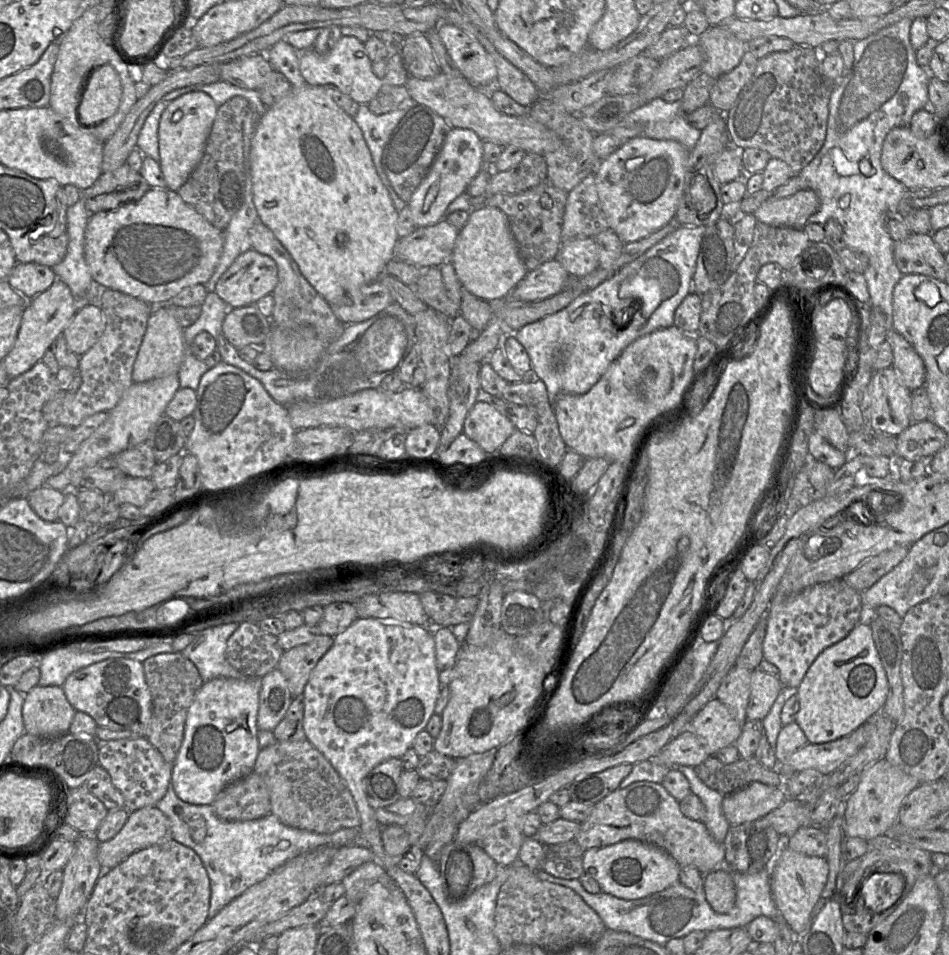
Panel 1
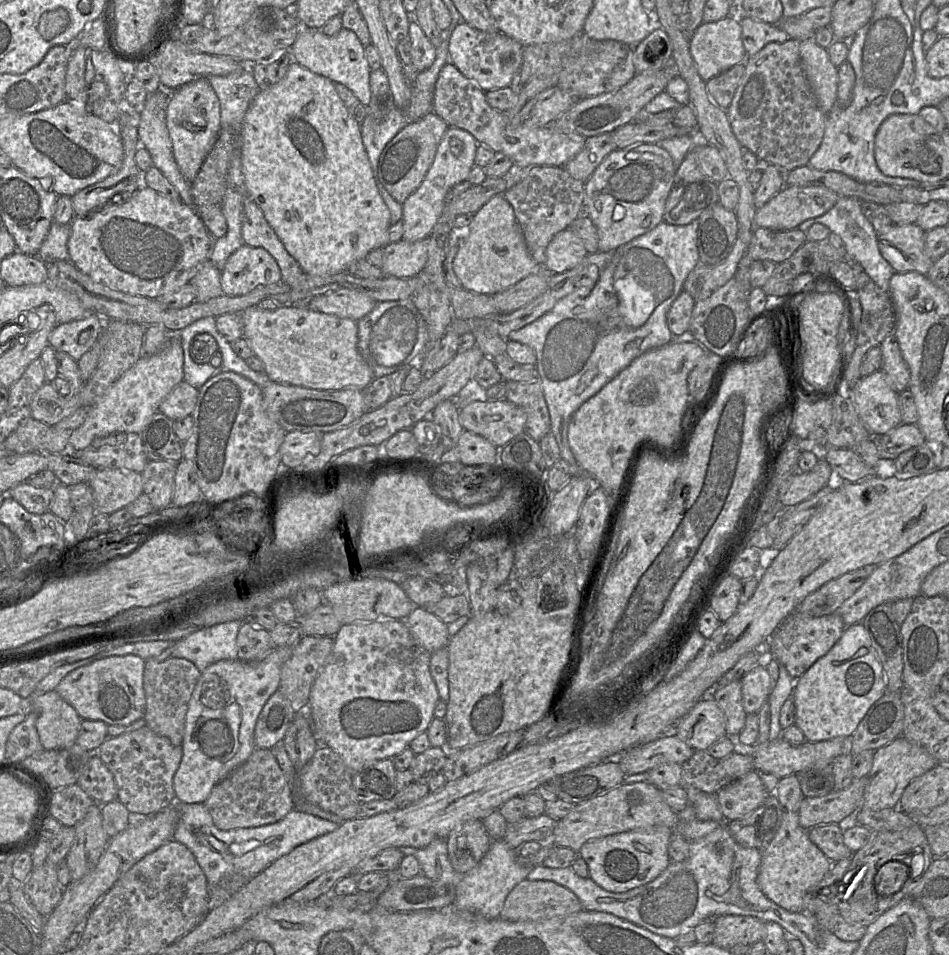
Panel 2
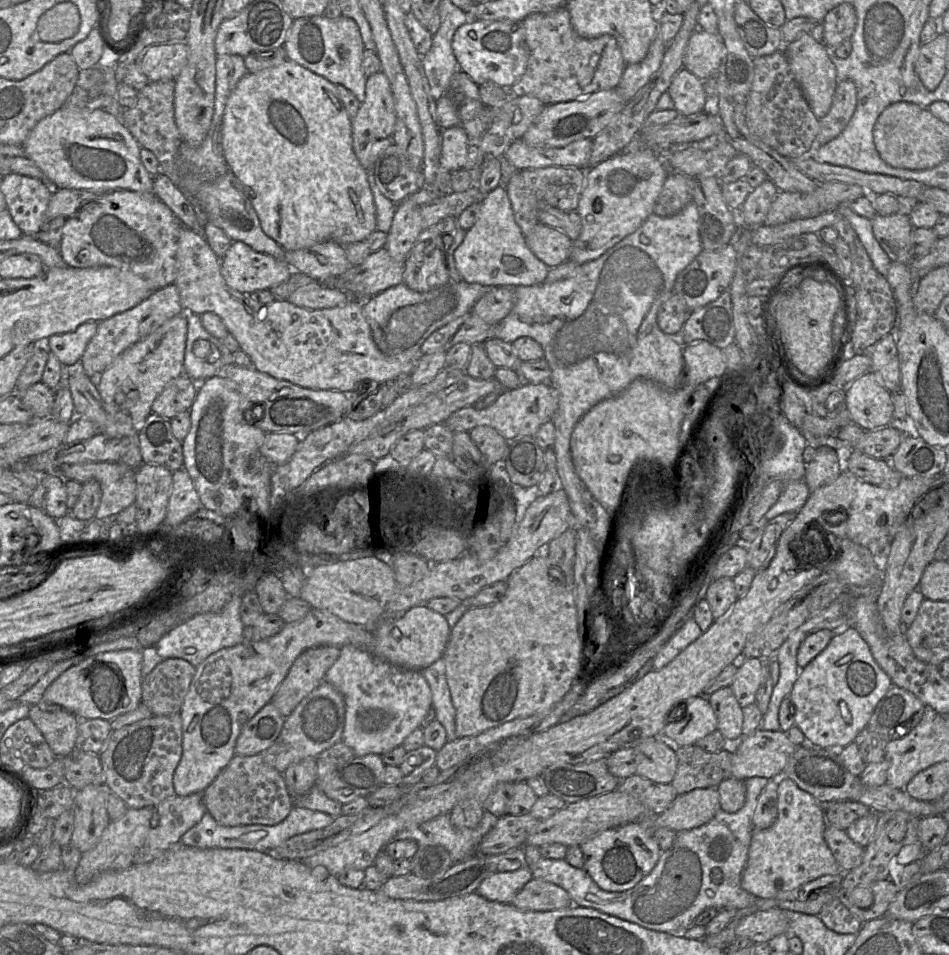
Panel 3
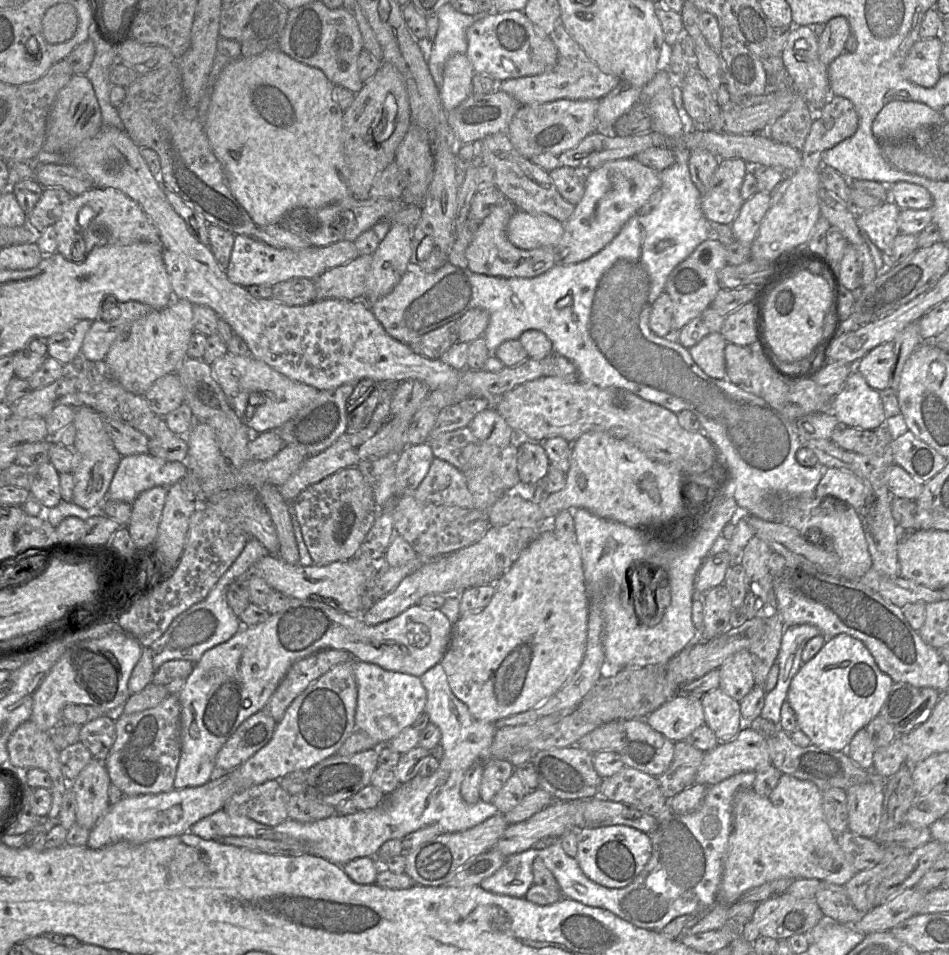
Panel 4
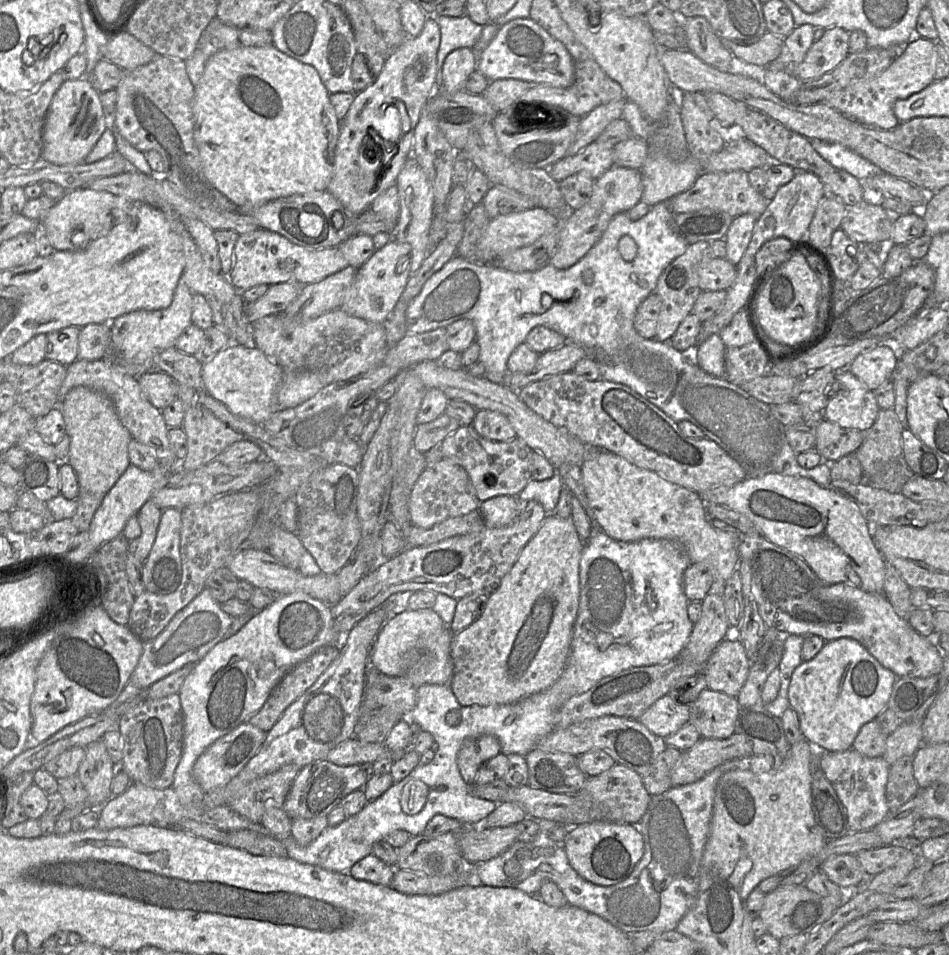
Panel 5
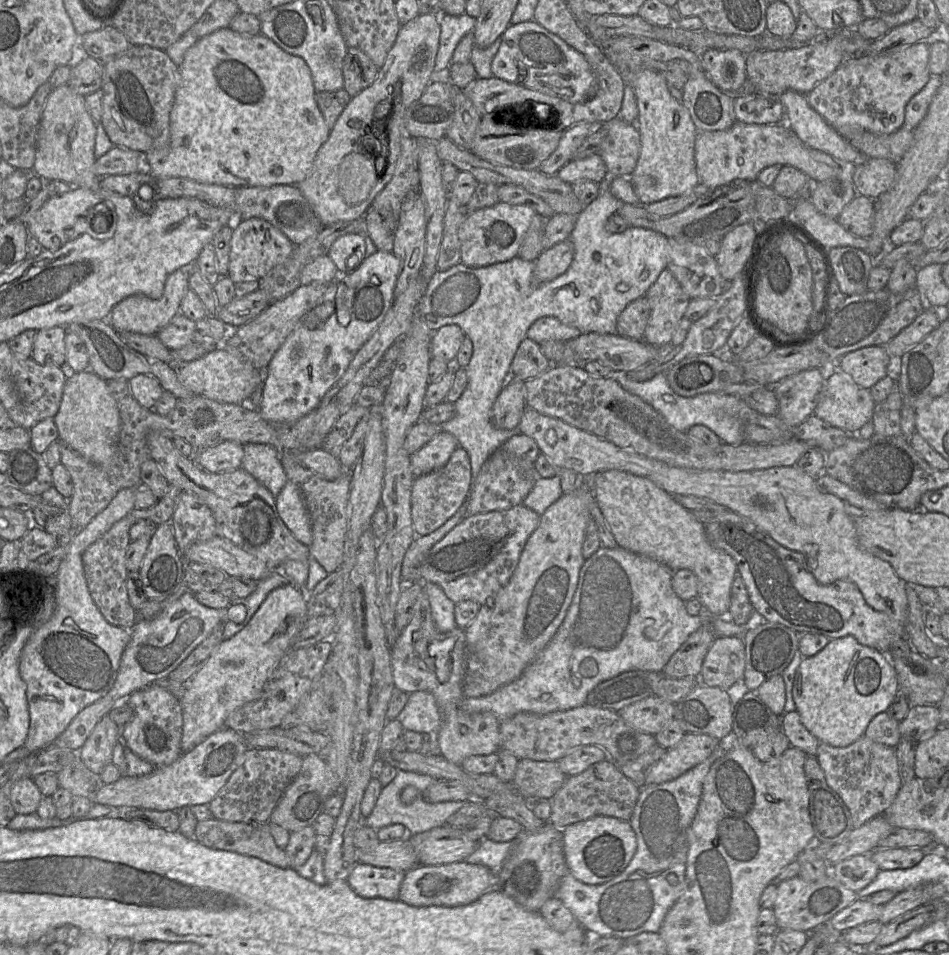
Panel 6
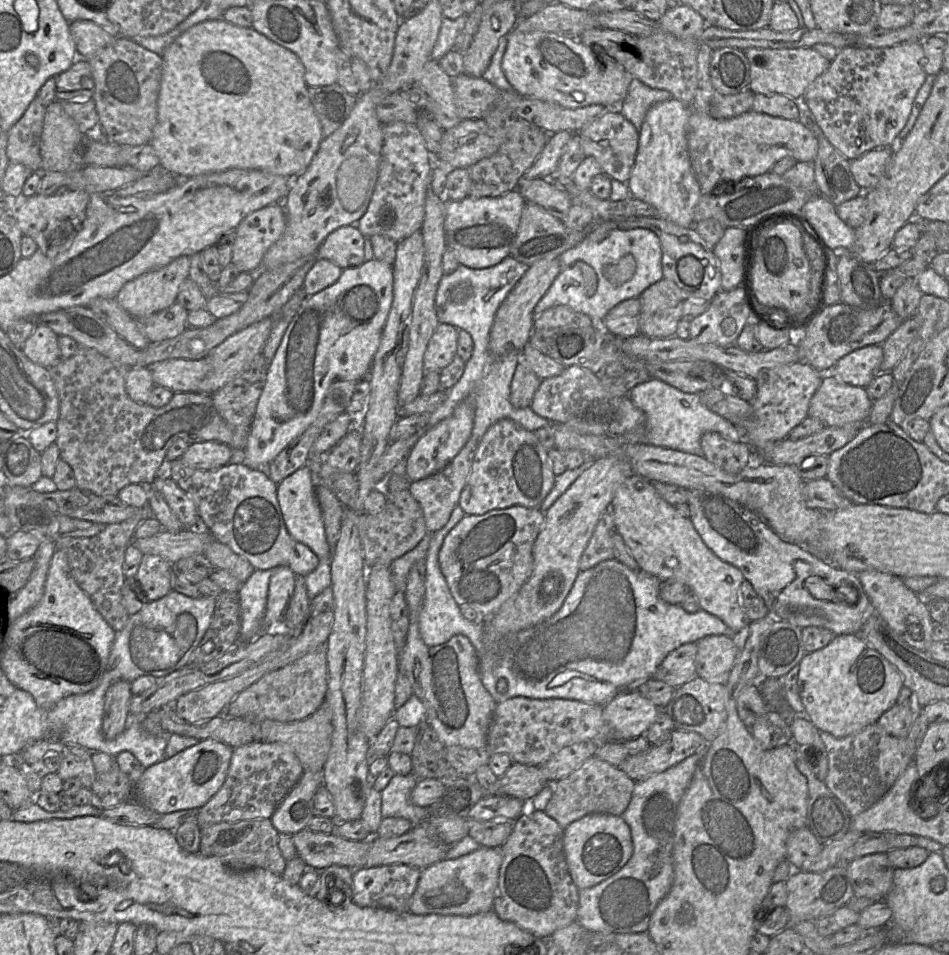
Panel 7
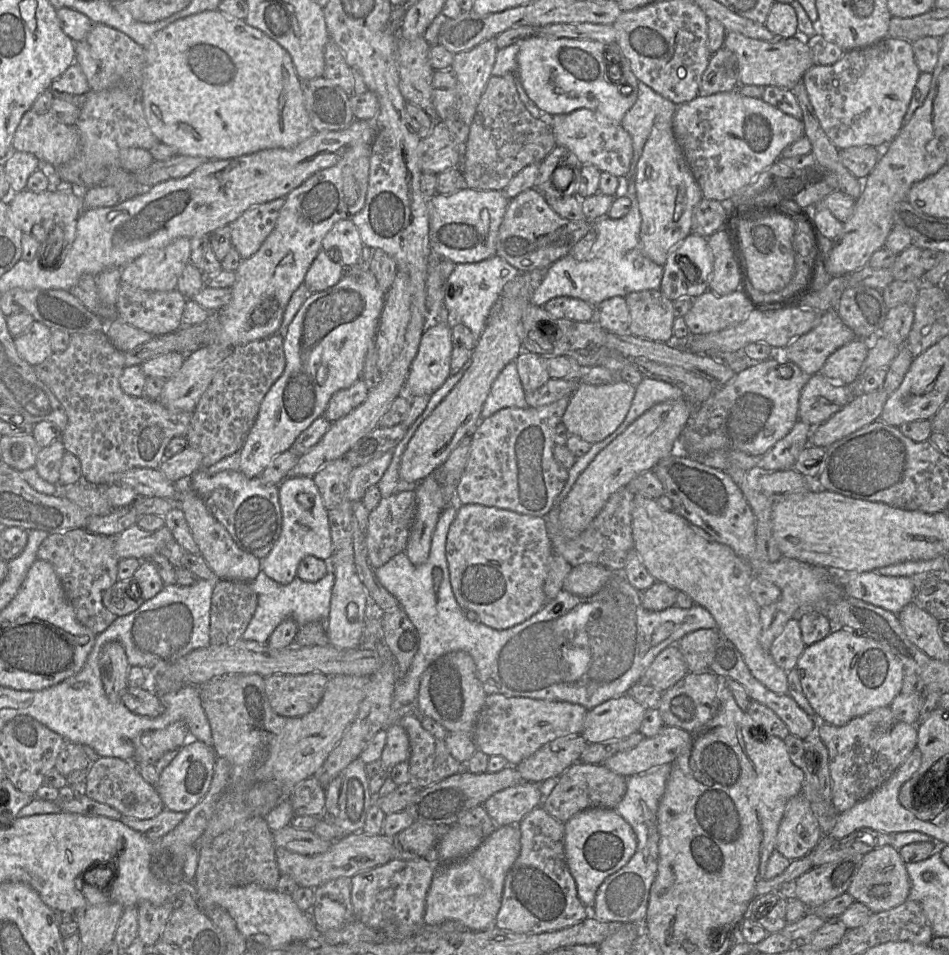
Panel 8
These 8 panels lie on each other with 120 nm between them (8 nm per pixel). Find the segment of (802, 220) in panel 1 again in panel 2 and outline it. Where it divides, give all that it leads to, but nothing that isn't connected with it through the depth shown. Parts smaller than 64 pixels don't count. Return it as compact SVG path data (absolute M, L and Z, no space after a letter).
M785 185L755 213L758 227L790 231L808 219L825 214L840 196L821 186L799 187Z

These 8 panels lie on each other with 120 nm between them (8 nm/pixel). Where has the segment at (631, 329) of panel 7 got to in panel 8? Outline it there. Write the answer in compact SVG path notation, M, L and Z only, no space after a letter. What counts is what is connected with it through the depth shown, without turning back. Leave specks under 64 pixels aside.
M625 297L608 298L594 307L594 310L594 320L606 331L619 335L630 333L630 314Z

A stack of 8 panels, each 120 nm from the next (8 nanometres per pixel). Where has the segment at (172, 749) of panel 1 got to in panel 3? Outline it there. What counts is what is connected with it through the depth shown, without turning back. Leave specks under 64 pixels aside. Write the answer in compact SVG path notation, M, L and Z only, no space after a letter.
M170 658L164 659L142 680L142 703L146 705L153 716L165 716L180 713L186 694L189 691L190 684L196 673L196 667L183 659Z

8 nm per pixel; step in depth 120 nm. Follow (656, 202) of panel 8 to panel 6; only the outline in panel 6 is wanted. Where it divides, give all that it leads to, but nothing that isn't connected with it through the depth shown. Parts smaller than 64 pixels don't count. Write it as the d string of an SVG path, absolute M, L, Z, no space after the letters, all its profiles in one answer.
M652 69L621 74L625 84L632 86L637 106L637 129L641 147L630 181L639 203L653 202L691 192L699 183L696 171L694 146L697 129L688 109L673 98L663 75Z

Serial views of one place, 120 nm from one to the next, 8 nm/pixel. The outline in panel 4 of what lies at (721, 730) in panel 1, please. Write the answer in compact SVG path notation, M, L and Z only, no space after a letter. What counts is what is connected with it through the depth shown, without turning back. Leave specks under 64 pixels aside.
M674 695L645 718L646 723L672 742L684 741L695 729L705 724L704 711L700 699Z

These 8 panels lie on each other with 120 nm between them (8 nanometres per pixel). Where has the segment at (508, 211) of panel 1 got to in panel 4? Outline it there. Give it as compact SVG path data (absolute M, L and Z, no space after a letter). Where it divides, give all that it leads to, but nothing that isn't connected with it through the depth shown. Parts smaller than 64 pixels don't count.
M560 167L549 172L558 192L570 204L576 206L584 193L591 170L587 167Z

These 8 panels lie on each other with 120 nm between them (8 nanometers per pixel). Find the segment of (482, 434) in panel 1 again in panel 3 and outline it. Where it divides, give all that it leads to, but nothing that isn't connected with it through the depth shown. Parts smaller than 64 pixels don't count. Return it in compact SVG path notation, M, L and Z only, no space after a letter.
M524 382L513 390L503 390L495 402L484 409L465 407L454 412L445 422L451 431L469 432L476 426L489 426L495 429L507 441L516 437L534 436L539 427L552 421L558 408L558 396L549 383L533 384Z

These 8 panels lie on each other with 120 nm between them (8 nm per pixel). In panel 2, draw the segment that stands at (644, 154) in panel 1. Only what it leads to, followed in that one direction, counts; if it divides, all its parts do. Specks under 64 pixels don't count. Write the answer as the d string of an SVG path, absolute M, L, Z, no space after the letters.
M635 143L623 149L616 149L605 157L585 182L584 187L583 213L597 228L598 252L614 251L619 246L651 231L663 221L665 203L672 189L676 171L670 154L658 144Z

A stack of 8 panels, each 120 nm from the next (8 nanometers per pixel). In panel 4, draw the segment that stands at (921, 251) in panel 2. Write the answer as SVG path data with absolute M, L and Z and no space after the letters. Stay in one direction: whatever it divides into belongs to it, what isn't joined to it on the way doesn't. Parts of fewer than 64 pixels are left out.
M891 200L856 215L859 230L865 231L883 253L890 253L895 237L900 234L898 216L901 209Z

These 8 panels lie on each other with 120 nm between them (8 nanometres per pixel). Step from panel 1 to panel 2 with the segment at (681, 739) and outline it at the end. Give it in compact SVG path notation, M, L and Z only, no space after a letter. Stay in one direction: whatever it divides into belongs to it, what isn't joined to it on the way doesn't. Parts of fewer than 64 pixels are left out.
M676 736L659 738L647 744L633 747L606 761L618 763L626 775L640 774L664 763L682 765L694 750Z

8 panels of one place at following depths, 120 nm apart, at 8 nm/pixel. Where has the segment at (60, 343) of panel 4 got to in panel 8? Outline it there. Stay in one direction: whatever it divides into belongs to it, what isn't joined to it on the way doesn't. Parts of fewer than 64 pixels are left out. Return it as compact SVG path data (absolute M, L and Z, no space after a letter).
M34 321L23 334L14 337L16 350L30 365L38 365L53 353L51 335L46 325Z

